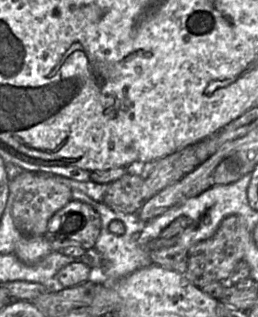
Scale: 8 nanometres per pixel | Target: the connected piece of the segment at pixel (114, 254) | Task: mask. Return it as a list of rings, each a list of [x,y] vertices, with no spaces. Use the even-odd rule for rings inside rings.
[[[72,190],[72,200],[81,201],[90,205],[100,216],[101,228],[93,249],[101,255],[102,266],[101,269],[99,269],[99,273],[91,270],[89,281],[99,283],[103,278],[107,281],[117,281],[139,269],[152,265],[148,251],[148,243],[156,239],[165,227],[152,227],[152,223],[148,223],[143,230],[136,233],[133,238],[118,238],[118,235],[125,233],[127,228],[122,221],[117,220],[117,212],[110,209],[103,202],[97,202],[78,190]],[[110,218],[113,218],[113,222],[111,222],[109,228],[107,228],[109,221],[111,221]]]

